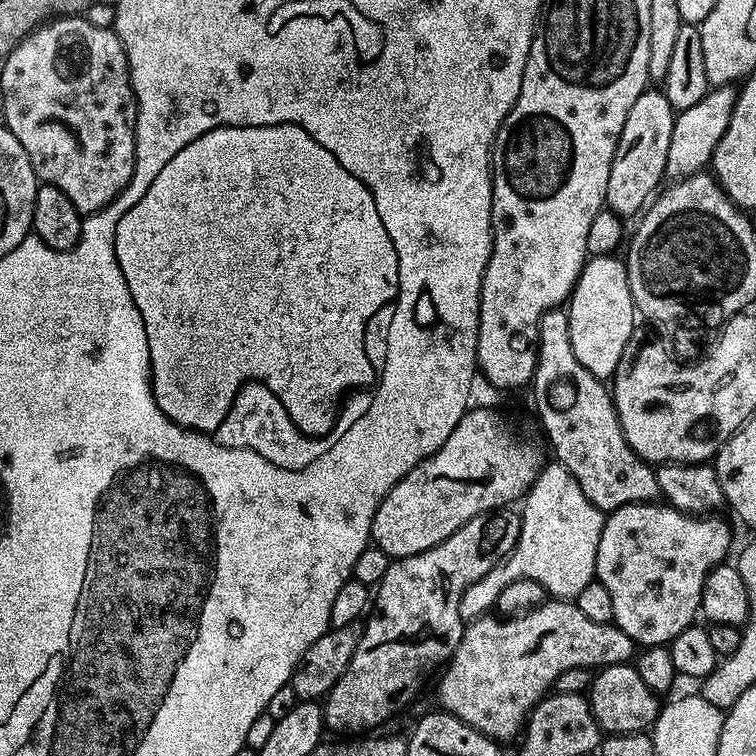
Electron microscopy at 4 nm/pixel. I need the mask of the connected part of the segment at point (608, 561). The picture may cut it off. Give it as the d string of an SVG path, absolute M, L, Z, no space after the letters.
M667 502L624 504L605 515L602 534L598 538L595 579L600 580L602 586L606 586L606 590L610 593L610 598L614 605L614 623L617 628L621 628L632 639L633 645L646 648L667 646L672 643L674 638L678 638L678 634L682 634L682 630L691 628L697 623L698 613L700 612L700 599L702 598L702 590L704 589L706 578L716 565L725 563L729 559L728 551L732 548L732 528L726 521L719 520L720 518L716 514L696 515L679 512L677 508L672 507Z

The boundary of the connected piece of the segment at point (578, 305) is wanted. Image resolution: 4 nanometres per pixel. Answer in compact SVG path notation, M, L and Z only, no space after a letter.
M619 255L594 256L585 263L572 295L566 304L569 318L570 342L573 343L574 355L586 370L596 375L601 381L607 381L616 375L616 367L622 358L622 350L626 350L626 342L630 342L632 332L638 326L636 304L630 294L628 269Z

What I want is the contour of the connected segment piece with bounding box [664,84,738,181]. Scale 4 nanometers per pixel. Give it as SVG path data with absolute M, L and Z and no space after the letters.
M731 84L712 86L701 100L694 102L694 106L675 113L674 130L670 134L670 154L666 154L665 177L673 181L683 180L685 176L703 172L711 165L714 150L722 134L726 134L726 126L730 126L730 114L734 114L737 93Z

